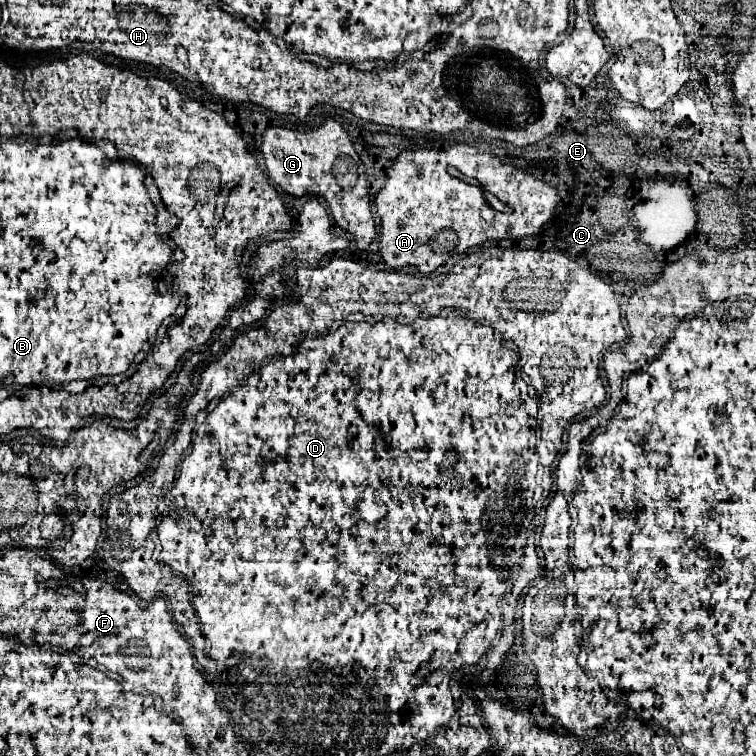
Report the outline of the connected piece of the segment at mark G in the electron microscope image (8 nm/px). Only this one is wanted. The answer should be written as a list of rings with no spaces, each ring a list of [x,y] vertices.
[[[326,119],[320,127],[300,133],[282,127],[268,127],[262,135],[262,157],[268,167],[268,177],[290,195],[314,193],[324,197],[332,209],[334,221],[354,237],[360,237],[360,249],[366,249],[374,231],[374,219],[370,213],[368,185],[364,177],[364,165],[350,141],[346,129],[334,121]]]

